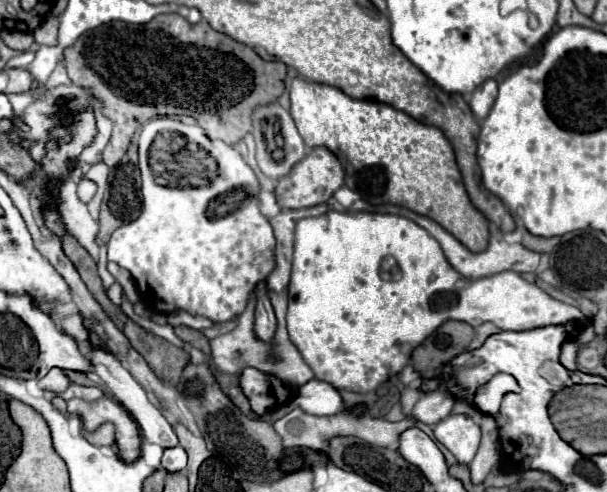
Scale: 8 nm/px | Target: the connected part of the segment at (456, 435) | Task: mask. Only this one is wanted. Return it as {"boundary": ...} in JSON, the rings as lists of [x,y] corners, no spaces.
{"boundary":[[[449,415],[435,425],[433,433],[459,463],[469,465],[473,461],[481,441],[481,427],[469,415]]]}

